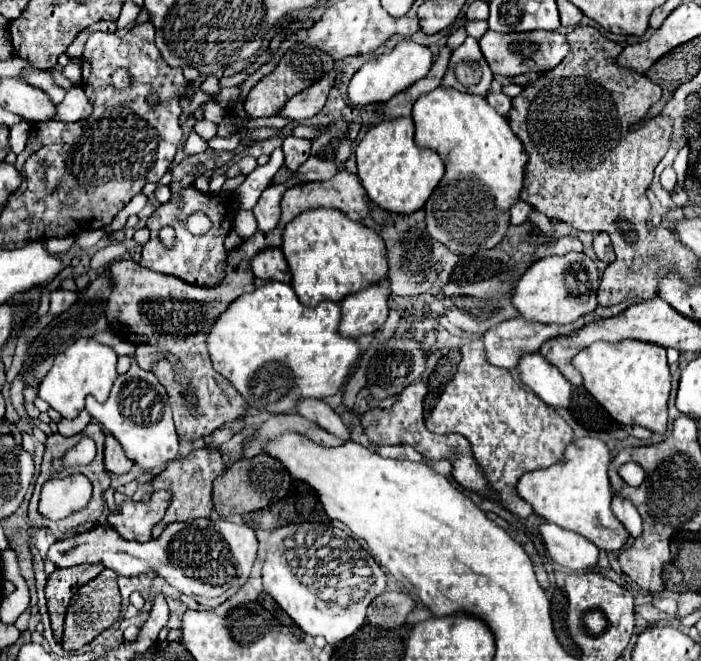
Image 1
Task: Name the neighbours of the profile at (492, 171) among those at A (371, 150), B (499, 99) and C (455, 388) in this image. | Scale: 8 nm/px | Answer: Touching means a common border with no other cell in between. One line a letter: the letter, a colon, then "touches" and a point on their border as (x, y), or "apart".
A: touches (436, 152)
B: touches (494, 109)
C: apart

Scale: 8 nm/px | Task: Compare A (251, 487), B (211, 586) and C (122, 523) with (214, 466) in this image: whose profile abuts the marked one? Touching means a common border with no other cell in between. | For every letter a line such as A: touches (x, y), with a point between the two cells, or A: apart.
A: touches (212, 485)
B: touches (180, 521)
C: touches (167, 508)

